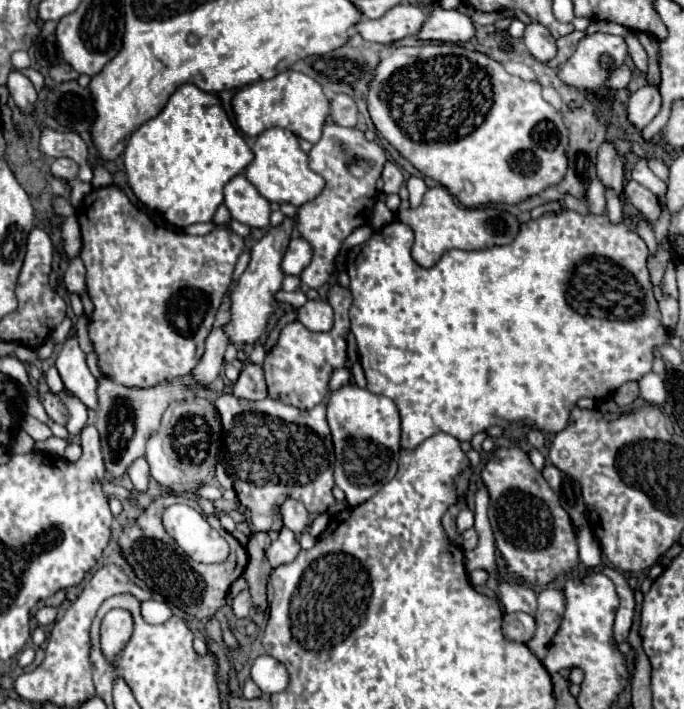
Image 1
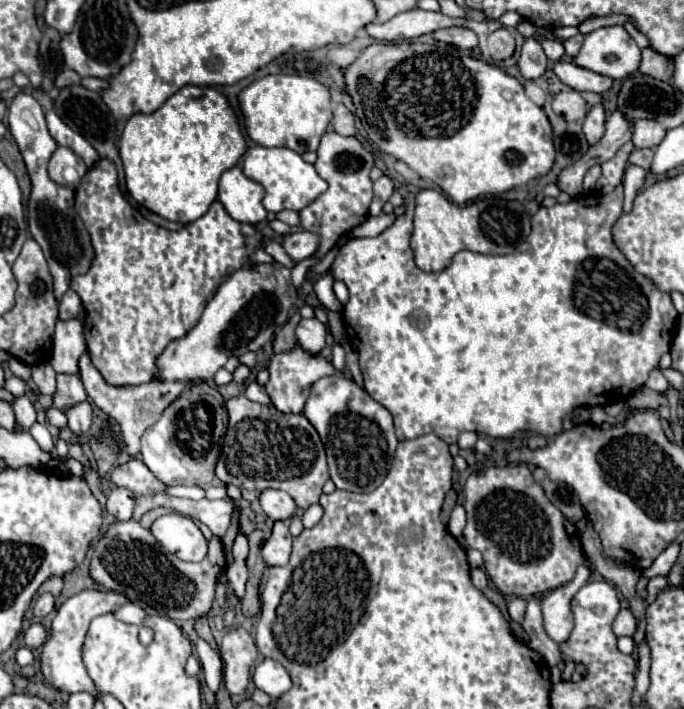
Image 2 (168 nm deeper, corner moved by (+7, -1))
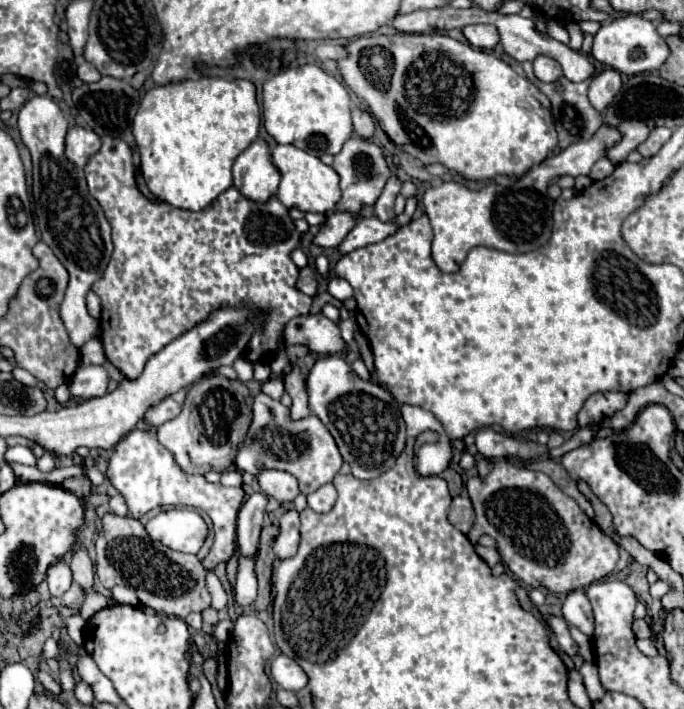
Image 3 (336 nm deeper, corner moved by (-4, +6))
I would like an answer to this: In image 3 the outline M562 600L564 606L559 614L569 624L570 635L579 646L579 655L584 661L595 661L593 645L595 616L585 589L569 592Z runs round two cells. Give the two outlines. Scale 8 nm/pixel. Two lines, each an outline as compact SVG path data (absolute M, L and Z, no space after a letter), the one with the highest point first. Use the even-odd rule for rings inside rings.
M585 589L569 592L562 600L564 600L564 606L562 606L562 612L559 612L560 616L566 620L567 624L578 628L588 638L593 639L595 616Z
M569 625L569 632L572 635L572 639L575 640L579 646L579 655L584 661L595 661L595 649L593 645L593 639L588 638L586 634L583 634L581 630Z

